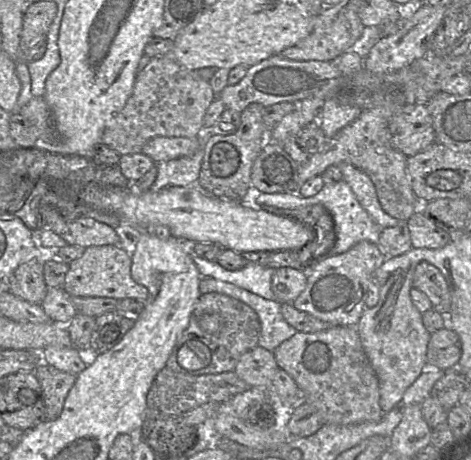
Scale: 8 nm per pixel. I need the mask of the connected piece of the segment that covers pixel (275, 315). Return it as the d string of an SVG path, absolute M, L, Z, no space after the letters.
M201 278L199 290L201 295L220 293L251 307L257 313L261 324L258 346L270 352L298 332L286 322L281 311L282 305L276 301L266 300L234 284L214 278Z

